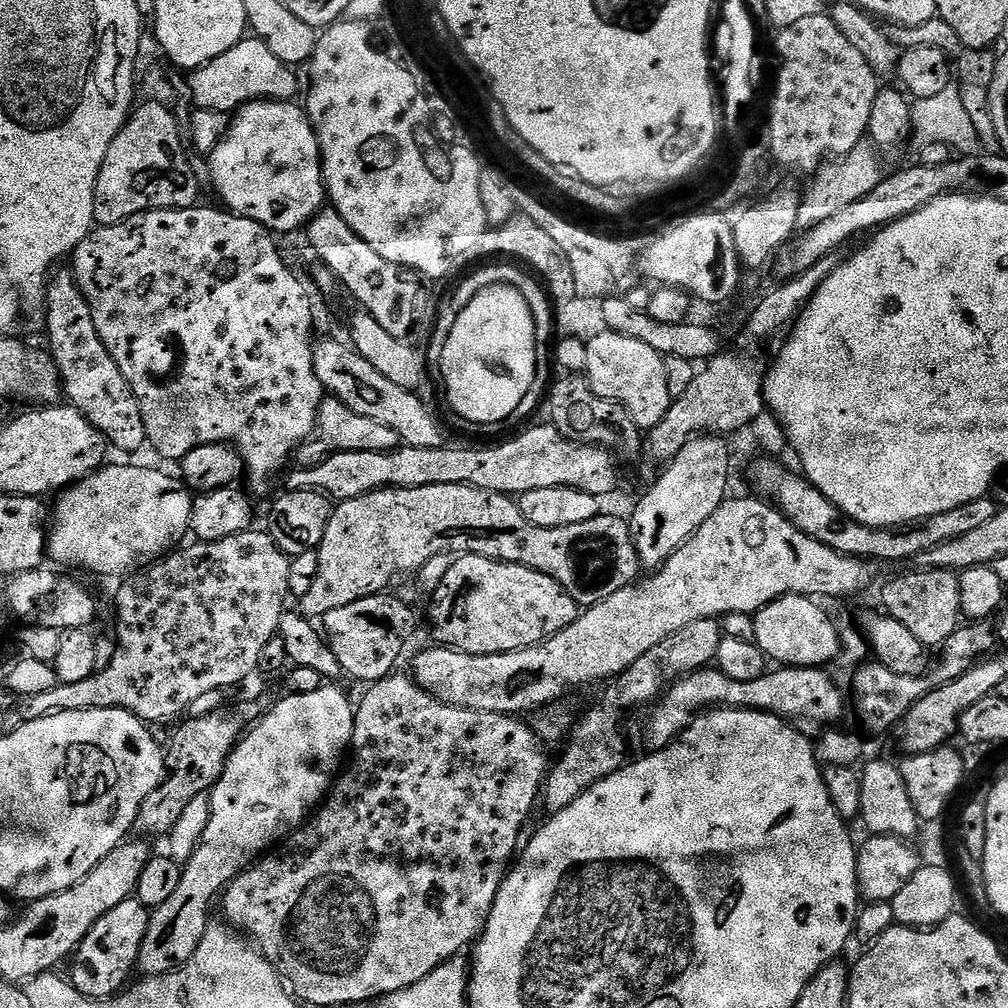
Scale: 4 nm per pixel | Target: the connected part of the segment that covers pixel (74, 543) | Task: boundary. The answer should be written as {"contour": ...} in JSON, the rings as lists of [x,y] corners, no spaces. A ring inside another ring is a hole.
{"contour":[[[112,464],[100,468],[97,472],[85,477],[84,480],[77,481],[61,491],[55,497],[56,500],[56,525],[51,525],[50,535],[46,540],[46,552],[49,557],[52,556],[60,564],[69,564],[72,568],[85,568],[88,572],[97,572],[100,576],[116,576],[115,578],[124,578],[133,572],[138,572],[142,568],[147,568],[149,564],[156,563],[157,560],[168,555],[181,543],[180,539],[189,535],[192,526],[192,501],[193,493],[175,475],[167,476],[164,472],[159,472],[156,468],[143,468],[140,464]]]}

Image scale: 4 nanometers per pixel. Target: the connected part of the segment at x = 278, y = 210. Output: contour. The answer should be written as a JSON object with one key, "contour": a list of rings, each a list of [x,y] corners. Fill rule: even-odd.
{"contour":[[[252,100],[248,104],[243,104],[241,108],[237,108],[231,117],[226,134],[222,138],[222,142],[218,142],[218,146],[214,146],[214,150],[207,157],[208,172],[212,175],[212,184],[216,187],[216,192],[221,196],[223,207],[227,211],[236,213],[237,216],[245,216],[254,222],[264,225],[269,232],[273,234],[281,234],[280,232],[296,232],[303,229],[309,222],[320,213],[321,208],[326,204],[326,189],[324,186],[324,168],[320,164],[320,143],[316,137],[316,131],[312,129],[312,123],[308,121],[308,113],[303,107],[299,108],[299,103],[289,102],[287,100]]]}

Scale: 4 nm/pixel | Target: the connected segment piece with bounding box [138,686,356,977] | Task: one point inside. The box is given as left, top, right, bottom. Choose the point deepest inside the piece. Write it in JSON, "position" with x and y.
{"position":[286,762]}

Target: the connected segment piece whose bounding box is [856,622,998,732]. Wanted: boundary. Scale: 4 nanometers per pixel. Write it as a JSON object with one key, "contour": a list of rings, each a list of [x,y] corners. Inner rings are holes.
{"contour":[[[976,622],[976,623],[973,623],[971,626],[968,626],[972,628],[967,628],[967,626],[961,626],[957,628],[956,632],[954,634],[950,634],[950,638],[946,638],[946,642],[939,649],[938,655],[940,655],[940,665],[938,665],[937,668],[935,665],[935,667],[933,667],[931,671],[929,671],[927,674],[923,676],[903,676],[902,674],[894,674],[894,670],[890,670],[889,668],[886,667],[885,664],[882,664],[879,662],[871,662],[872,664],[865,663],[863,666],[860,666],[860,667],[865,666],[865,668],[860,668],[856,672],[856,692],[858,695],[860,695],[860,720],[861,722],[864,723],[865,726],[868,727],[869,730],[872,732],[888,732],[891,730],[891,728],[893,731],[893,729],[895,729],[897,725],[899,725],[900,721],[903,720],[905,714],[907,714],[907,712],[909,712],[912,709],[912,707],[914,707],[917,704],[917,702],[919,702],[919,700],[922,699],[927,694],[927,692],[933,692],[933,690],[935,690],[936,688],[942,687],[944,684],[949,684],[950,682],[954,682],[958,678],[962,678],[963,676],[965,676],[965,674],[968,673],[968,671],[971,670],[971,668],[974,668],[976,667],[977,664],[981,663],[981,661],[983,661],[985,657],[987,657],[989,653],[991,653],[993,649],[997,647],[997,645],[995,646],[995,644],[998,644],[998,636],[997,636],[997,633],[994,631],[993,625],[992,625],[992,628],[990,625],[991,623],[988,623],[988,622]]]}

